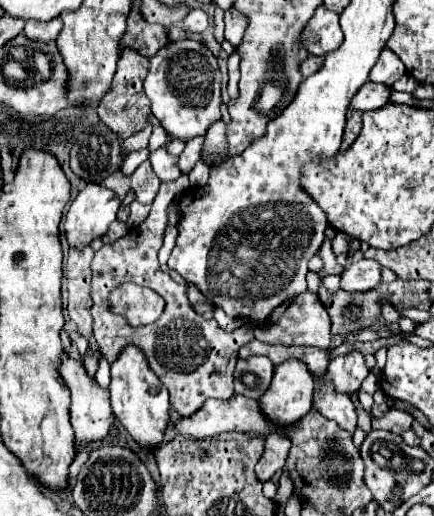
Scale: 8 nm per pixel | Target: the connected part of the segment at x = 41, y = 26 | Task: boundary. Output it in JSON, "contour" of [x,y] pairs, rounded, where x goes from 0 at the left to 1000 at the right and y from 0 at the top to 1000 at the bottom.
{"contour":[[[127,33],[118,41],[62,41],[53,64],[71,76],[71,79],[127,79],[131,68],[141,60],[141,37]]]}

